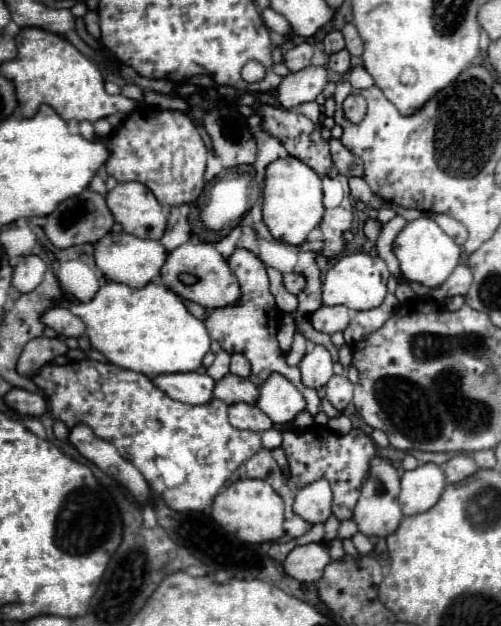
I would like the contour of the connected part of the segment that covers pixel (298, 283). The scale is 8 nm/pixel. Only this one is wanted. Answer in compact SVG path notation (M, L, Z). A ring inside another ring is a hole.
M291 272L291 274L283 274L283 284L285 284L287 292L291 292L291 294L299 294L299 292L305 288L305 278L303 278L301 274L295 274L295 272Z

